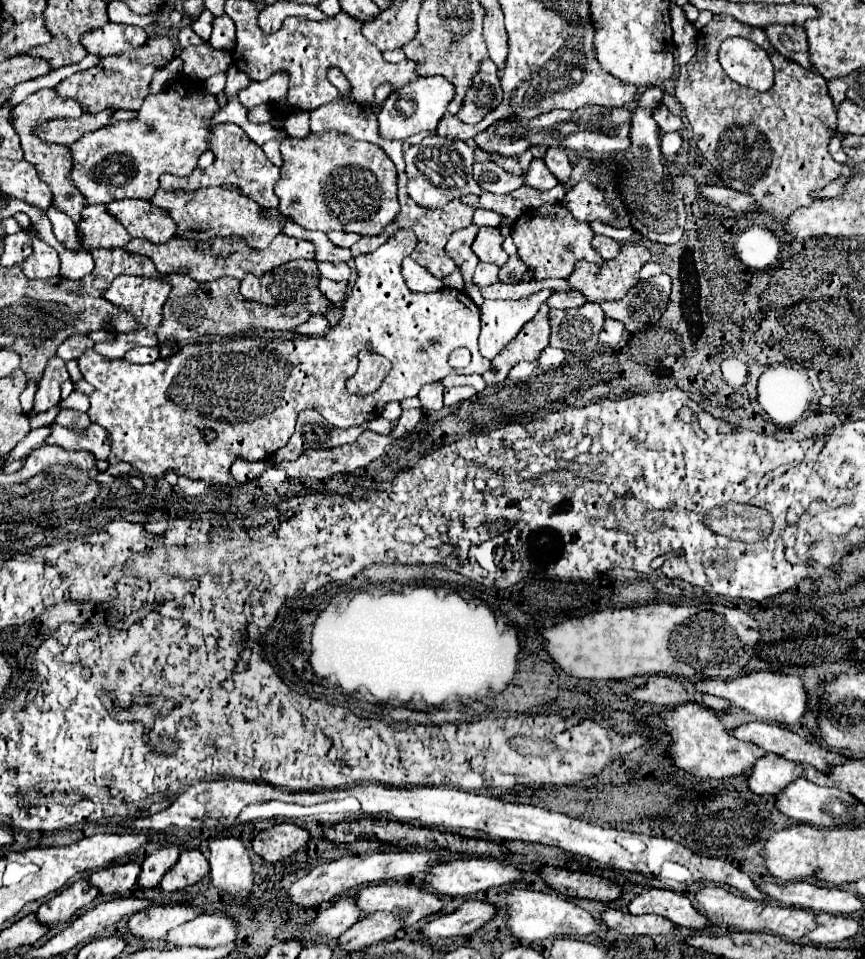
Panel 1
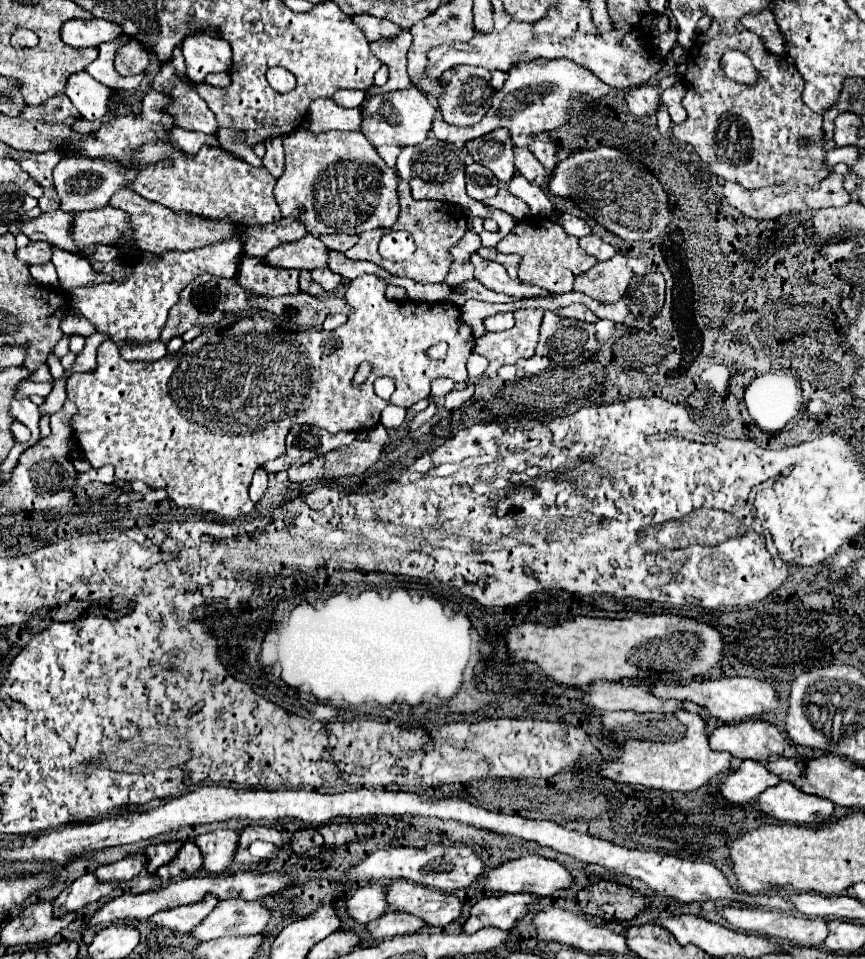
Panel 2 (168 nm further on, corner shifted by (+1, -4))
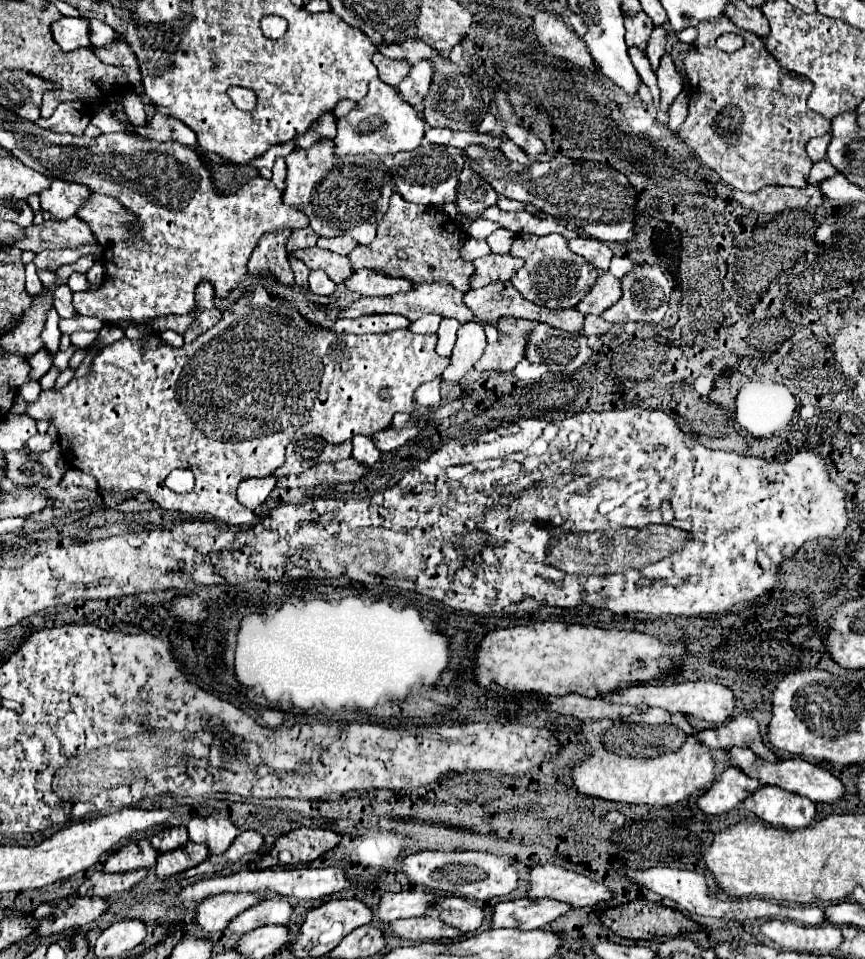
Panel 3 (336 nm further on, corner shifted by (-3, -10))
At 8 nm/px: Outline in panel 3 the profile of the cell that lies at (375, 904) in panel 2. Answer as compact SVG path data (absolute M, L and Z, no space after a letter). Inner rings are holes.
M405 890L405 892L385 892L379 900L379 908L375 910L375 918L383 924L389 924L399 918L411 918L411 916L423 916L427 914L427 908L437 902L439 898L431 892L423 890Z

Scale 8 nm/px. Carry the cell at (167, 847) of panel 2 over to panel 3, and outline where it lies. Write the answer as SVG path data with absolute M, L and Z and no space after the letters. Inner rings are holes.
M185 826L167 828L167 830L163 830L163 832L159 832L159 834L155 834L151 838L151 844L153 844L153 848L159 854L165 854L169 850L177 850L177 848L181 848L187 842L189 842L189 836L187 836L187 828Z

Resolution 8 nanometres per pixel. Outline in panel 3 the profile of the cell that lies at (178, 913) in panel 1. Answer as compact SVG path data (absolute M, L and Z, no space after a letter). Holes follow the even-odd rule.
M217 894L215 898L207 898L199 904L195 922L205 934L219 934L235 914L241 914L259 900L261 896L255 894Z

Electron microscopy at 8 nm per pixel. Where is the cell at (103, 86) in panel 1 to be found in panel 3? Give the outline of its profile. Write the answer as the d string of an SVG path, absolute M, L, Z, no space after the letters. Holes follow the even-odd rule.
M119 40L117 44L111 44L107 48L95 48L95 54L99 56L99 60L121 68L129 84L141 84L141 72L139 72L137 58L125 40Z

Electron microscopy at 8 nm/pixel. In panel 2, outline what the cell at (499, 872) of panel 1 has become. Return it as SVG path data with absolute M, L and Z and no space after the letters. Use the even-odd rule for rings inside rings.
M523 856L523 858L517 858L517 860L509 860L501 866L497 866L495 870L489 870L485 872L477 886L485 892L491 892L491 894L519 894L519 892L533 892L537 896L553 896L557 890L565 890L565 888L571 888L573 886L573 876L571 872L561 866L559 862L553 862L553 860L547 860L547 858L541 858L541 856Z

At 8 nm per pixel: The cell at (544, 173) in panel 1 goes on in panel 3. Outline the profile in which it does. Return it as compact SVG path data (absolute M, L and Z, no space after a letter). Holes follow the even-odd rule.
M507 140L503 146L501 146L501 150L503 150L503 154L509 158L509 160L515 160L515 162L521 162L523 166L531 166L531 160L527 158L527 154L515 144L515 142L511 142L511 140Z

